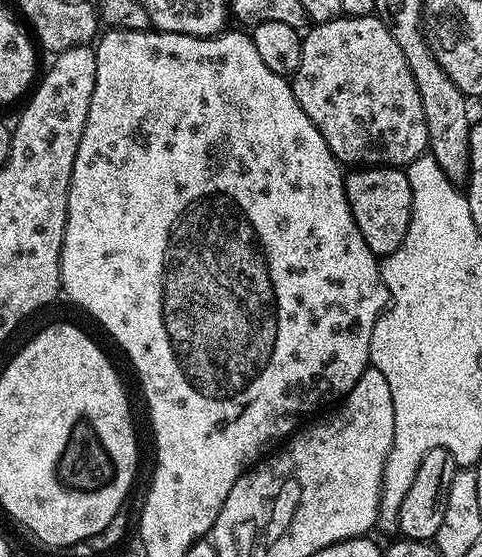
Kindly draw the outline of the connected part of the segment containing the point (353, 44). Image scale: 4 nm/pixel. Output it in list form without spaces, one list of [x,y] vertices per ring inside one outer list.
[[[340,16],[331,22],[320,22],[312,25],[311,28],[311,31],[308,29],[306,33],[302,35],[303,47],[301,48],[301,64],[295,69],[293,81],[291,82],[291,91],[295,93],[297,104],[301,104],[305,116],[309,116],[309,120],[313,120],[317,132],[321,132],[325,144],[331,149],[332,154],[339,159],[340,163],[406,164],[412,162],[414,158],[418,158],[420,154],[424,153],[424,151],[428,149],[429,139],[427,136],[427,122],[423,119],[421,96],[419,95],[417,84],[413,80],[413,72],[405,60],[405,52],[401,52],[401,44],[397,44],[397,40],[393,40],[391,27],[386,26],[377,16],[369,18]]]

